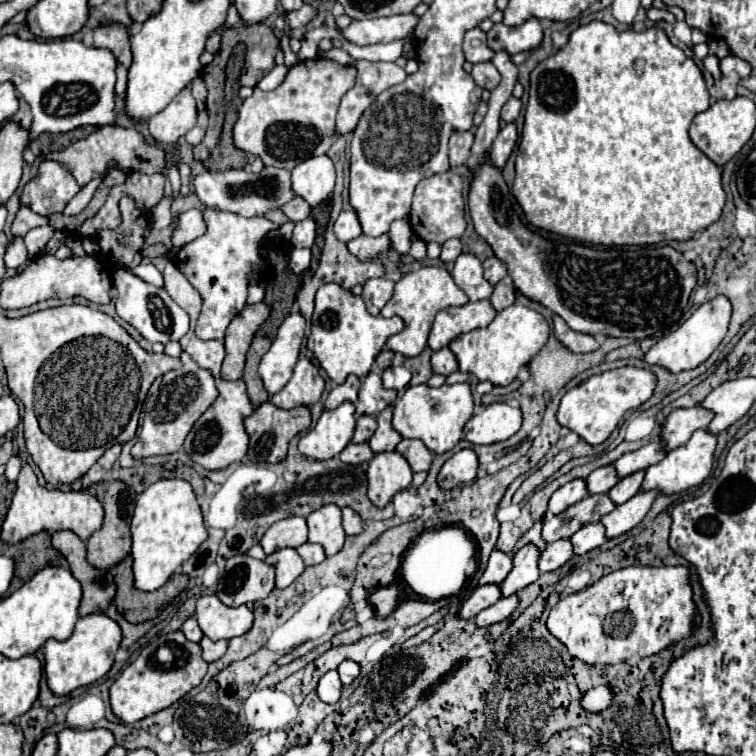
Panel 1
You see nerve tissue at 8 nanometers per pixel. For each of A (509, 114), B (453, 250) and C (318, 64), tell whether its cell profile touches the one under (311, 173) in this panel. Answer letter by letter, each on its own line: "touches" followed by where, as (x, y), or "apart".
A: apart
B: apart
C: touches (308, 158)

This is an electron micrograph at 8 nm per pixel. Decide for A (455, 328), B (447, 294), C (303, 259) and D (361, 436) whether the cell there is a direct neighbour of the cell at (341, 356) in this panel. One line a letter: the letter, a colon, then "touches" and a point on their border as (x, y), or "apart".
A: apart
B: touches (397, 332)
C: apart
D: apart

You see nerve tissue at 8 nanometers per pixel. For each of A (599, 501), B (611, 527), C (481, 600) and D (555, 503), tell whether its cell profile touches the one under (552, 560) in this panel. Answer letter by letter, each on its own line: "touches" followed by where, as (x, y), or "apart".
A: touches (558, 540)
B: apart
C: apart
D: apart

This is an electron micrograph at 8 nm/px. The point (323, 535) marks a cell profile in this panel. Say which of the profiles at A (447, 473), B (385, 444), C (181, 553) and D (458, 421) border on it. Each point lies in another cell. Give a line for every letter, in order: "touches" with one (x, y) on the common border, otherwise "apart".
A: apart
B: apart
C: apart
D: apart

